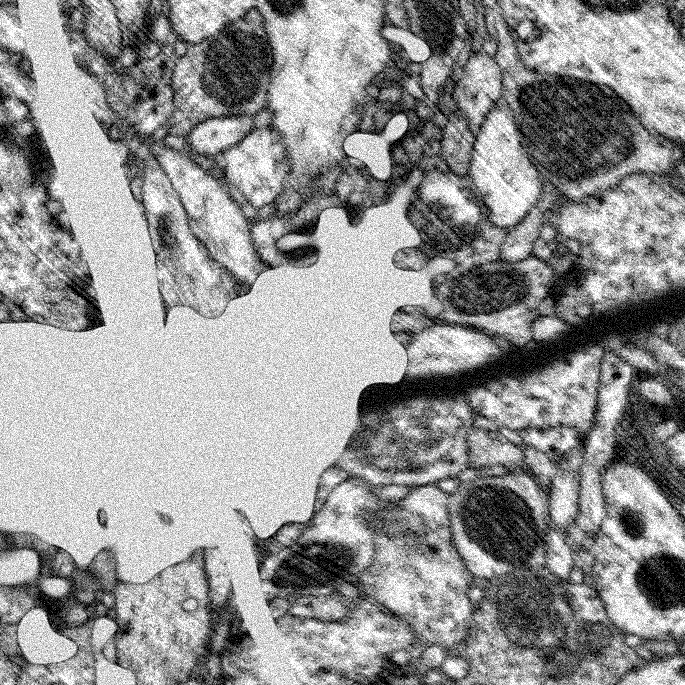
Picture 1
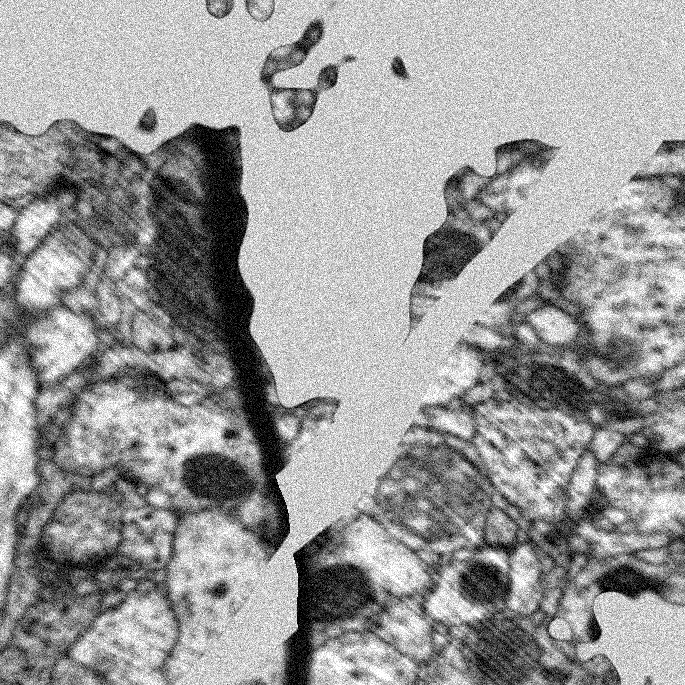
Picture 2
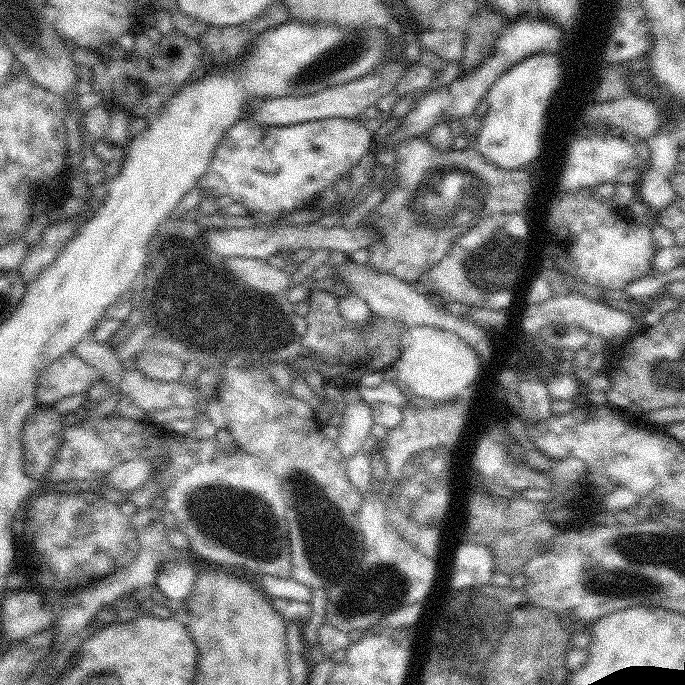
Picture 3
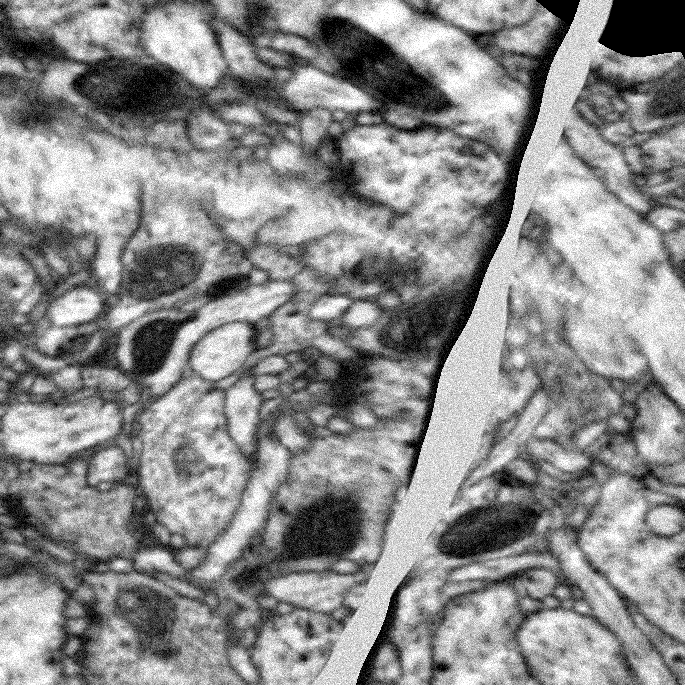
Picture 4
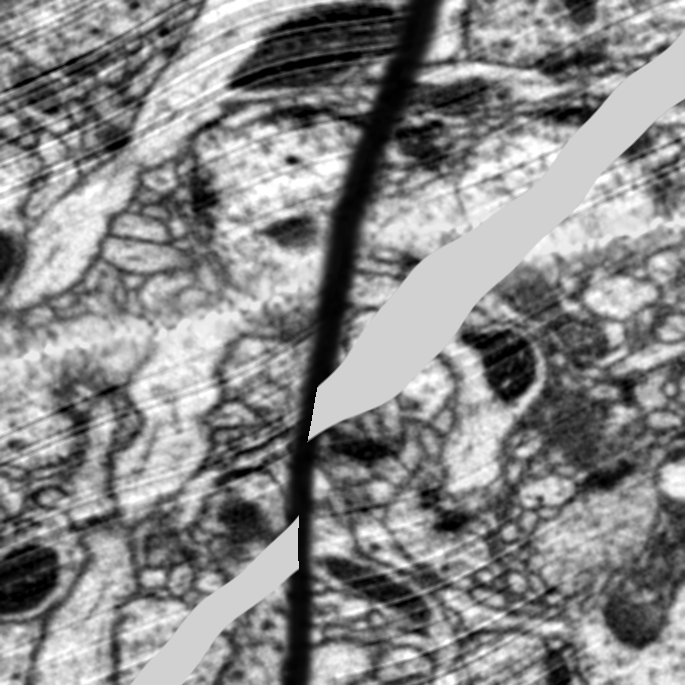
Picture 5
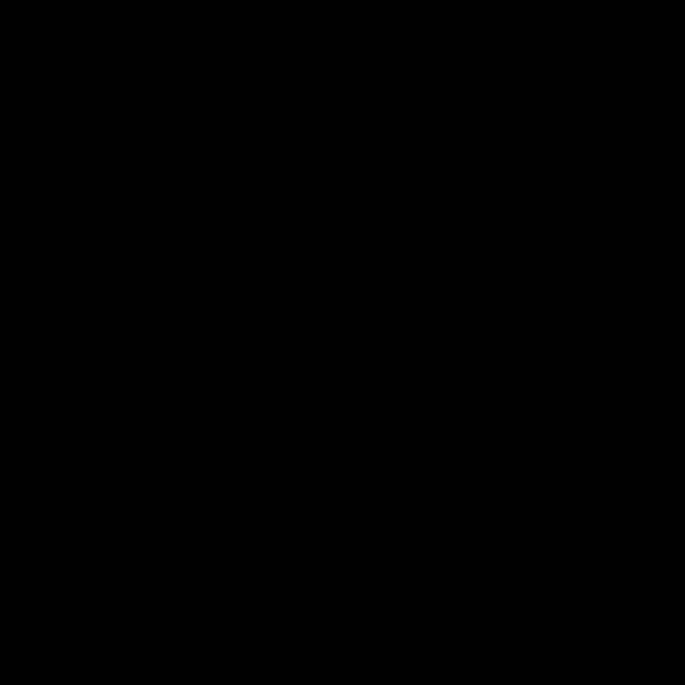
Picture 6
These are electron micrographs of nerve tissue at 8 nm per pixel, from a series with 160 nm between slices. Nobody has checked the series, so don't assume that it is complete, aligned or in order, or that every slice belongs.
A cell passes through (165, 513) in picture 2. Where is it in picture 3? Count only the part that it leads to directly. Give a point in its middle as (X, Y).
(177, 581)

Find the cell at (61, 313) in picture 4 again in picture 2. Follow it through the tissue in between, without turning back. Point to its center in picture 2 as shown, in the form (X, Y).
(554, 326)

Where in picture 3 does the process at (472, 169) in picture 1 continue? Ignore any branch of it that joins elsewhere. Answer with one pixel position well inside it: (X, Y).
(513, 134)

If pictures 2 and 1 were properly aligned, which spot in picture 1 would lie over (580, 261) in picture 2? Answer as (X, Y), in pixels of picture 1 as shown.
(601, 263)

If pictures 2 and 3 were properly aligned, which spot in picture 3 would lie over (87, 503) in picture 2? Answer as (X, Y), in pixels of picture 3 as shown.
(76, 516)

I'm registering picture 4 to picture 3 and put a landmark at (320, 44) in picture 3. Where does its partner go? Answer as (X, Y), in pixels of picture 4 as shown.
(388, 49)

